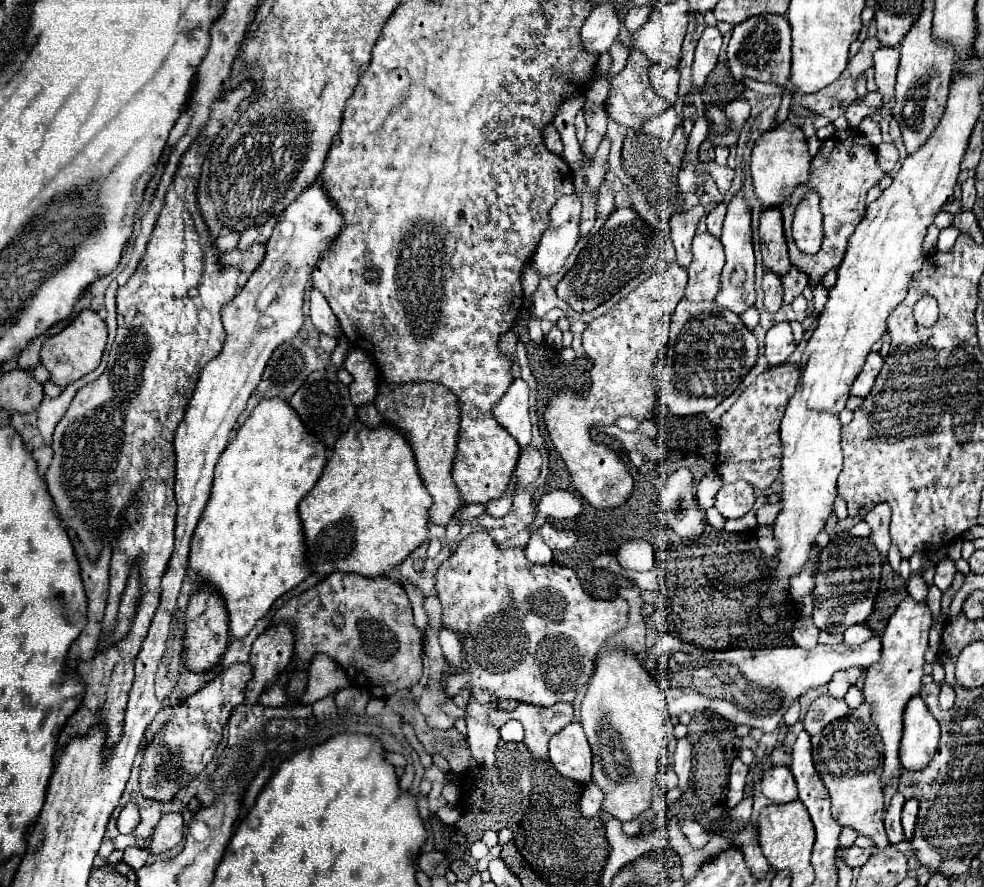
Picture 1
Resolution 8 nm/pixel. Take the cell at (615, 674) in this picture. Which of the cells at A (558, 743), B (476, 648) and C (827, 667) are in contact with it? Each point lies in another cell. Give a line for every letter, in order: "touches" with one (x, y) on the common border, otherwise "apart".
A: touches (590, 749)
B: touches (594, 663)
C: touches (658, 686)

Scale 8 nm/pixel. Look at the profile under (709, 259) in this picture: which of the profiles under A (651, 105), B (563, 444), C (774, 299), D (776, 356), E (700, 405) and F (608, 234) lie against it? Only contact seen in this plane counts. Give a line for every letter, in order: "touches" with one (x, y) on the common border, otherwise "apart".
A: apart
B: touches (687, 282)
C: apart
D: apart
E: touches (697, 302)
F: apart

